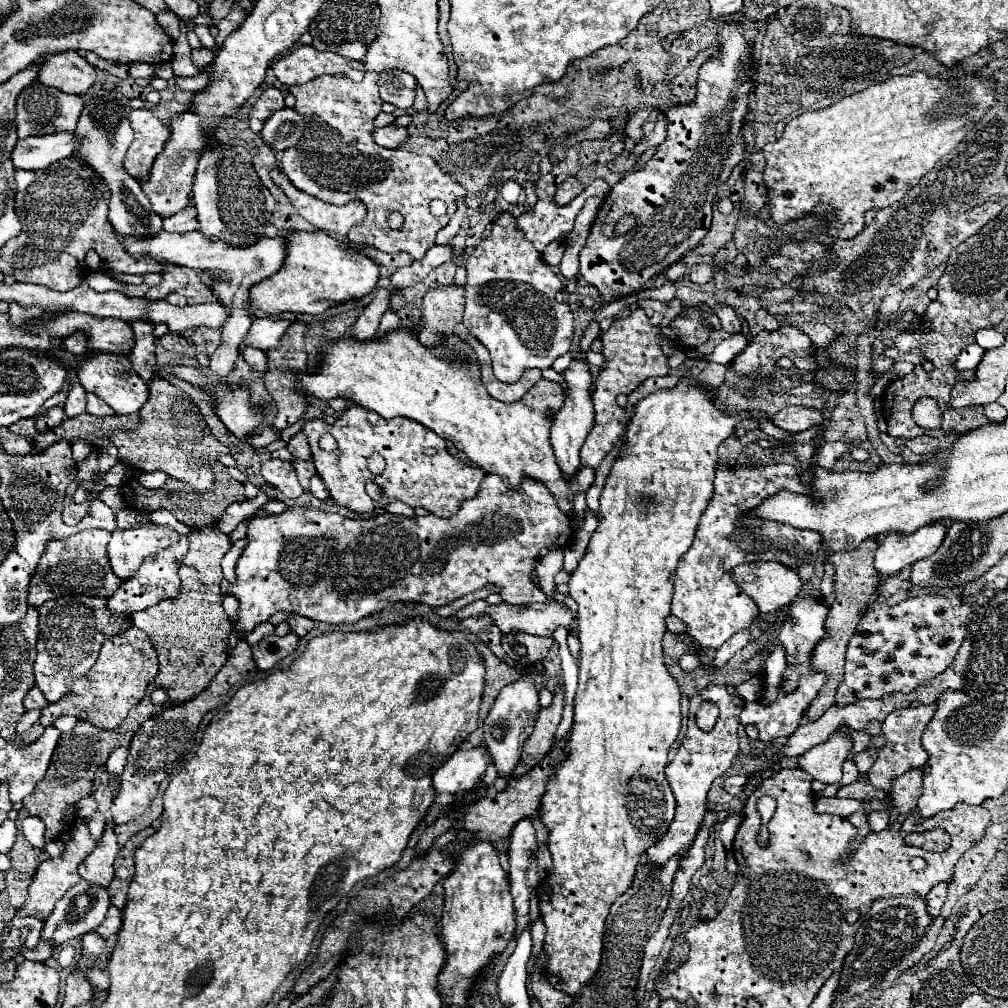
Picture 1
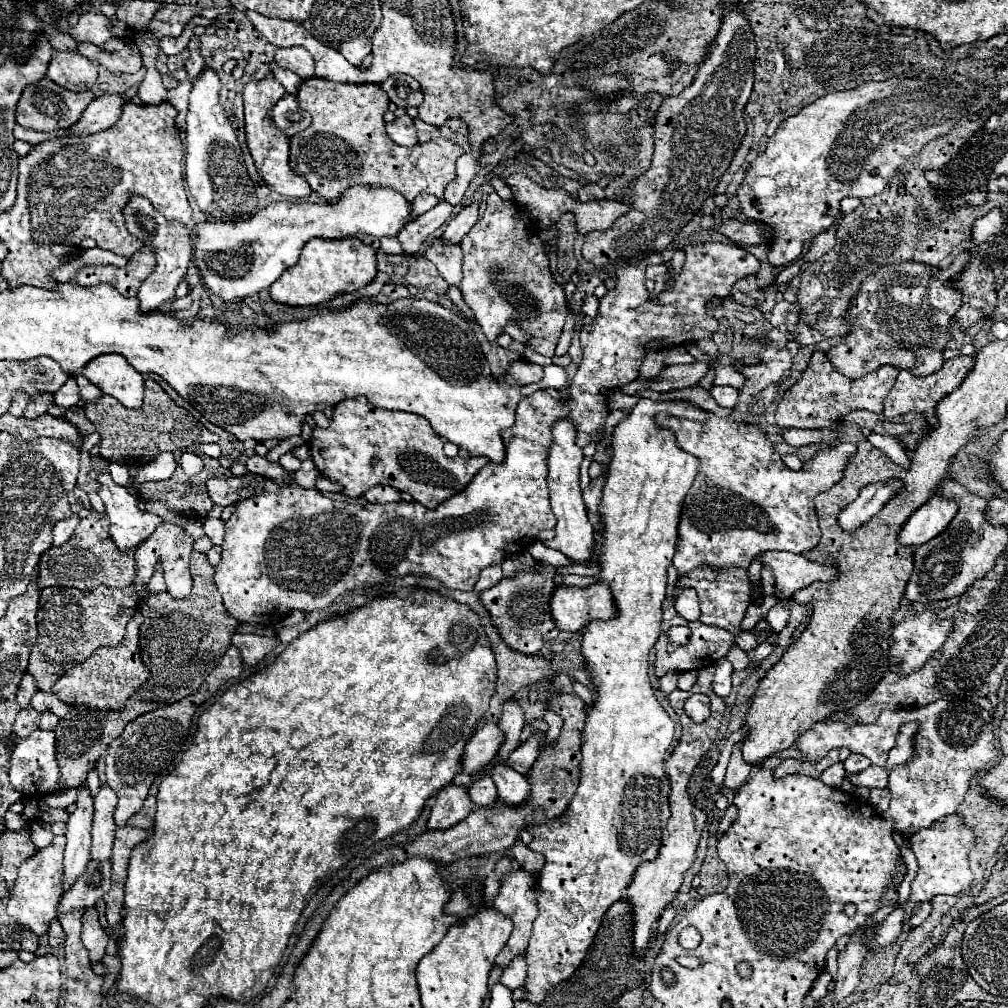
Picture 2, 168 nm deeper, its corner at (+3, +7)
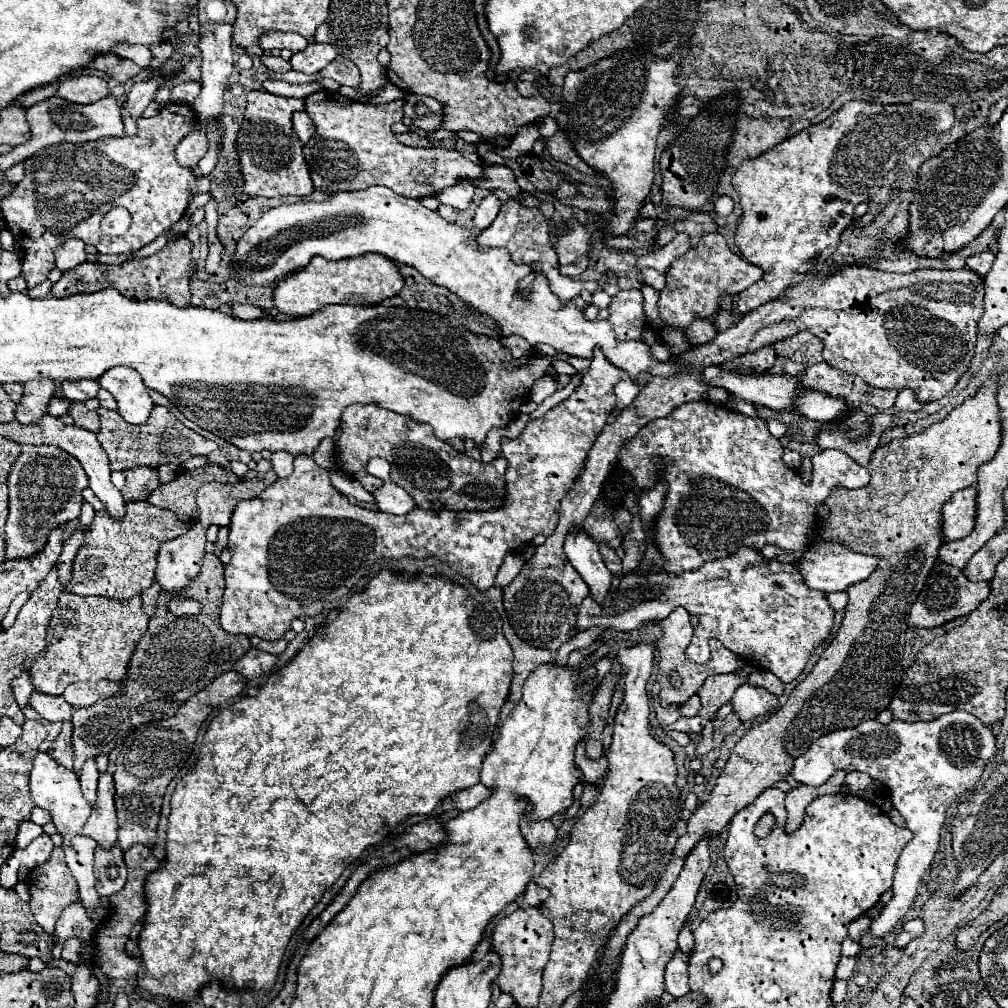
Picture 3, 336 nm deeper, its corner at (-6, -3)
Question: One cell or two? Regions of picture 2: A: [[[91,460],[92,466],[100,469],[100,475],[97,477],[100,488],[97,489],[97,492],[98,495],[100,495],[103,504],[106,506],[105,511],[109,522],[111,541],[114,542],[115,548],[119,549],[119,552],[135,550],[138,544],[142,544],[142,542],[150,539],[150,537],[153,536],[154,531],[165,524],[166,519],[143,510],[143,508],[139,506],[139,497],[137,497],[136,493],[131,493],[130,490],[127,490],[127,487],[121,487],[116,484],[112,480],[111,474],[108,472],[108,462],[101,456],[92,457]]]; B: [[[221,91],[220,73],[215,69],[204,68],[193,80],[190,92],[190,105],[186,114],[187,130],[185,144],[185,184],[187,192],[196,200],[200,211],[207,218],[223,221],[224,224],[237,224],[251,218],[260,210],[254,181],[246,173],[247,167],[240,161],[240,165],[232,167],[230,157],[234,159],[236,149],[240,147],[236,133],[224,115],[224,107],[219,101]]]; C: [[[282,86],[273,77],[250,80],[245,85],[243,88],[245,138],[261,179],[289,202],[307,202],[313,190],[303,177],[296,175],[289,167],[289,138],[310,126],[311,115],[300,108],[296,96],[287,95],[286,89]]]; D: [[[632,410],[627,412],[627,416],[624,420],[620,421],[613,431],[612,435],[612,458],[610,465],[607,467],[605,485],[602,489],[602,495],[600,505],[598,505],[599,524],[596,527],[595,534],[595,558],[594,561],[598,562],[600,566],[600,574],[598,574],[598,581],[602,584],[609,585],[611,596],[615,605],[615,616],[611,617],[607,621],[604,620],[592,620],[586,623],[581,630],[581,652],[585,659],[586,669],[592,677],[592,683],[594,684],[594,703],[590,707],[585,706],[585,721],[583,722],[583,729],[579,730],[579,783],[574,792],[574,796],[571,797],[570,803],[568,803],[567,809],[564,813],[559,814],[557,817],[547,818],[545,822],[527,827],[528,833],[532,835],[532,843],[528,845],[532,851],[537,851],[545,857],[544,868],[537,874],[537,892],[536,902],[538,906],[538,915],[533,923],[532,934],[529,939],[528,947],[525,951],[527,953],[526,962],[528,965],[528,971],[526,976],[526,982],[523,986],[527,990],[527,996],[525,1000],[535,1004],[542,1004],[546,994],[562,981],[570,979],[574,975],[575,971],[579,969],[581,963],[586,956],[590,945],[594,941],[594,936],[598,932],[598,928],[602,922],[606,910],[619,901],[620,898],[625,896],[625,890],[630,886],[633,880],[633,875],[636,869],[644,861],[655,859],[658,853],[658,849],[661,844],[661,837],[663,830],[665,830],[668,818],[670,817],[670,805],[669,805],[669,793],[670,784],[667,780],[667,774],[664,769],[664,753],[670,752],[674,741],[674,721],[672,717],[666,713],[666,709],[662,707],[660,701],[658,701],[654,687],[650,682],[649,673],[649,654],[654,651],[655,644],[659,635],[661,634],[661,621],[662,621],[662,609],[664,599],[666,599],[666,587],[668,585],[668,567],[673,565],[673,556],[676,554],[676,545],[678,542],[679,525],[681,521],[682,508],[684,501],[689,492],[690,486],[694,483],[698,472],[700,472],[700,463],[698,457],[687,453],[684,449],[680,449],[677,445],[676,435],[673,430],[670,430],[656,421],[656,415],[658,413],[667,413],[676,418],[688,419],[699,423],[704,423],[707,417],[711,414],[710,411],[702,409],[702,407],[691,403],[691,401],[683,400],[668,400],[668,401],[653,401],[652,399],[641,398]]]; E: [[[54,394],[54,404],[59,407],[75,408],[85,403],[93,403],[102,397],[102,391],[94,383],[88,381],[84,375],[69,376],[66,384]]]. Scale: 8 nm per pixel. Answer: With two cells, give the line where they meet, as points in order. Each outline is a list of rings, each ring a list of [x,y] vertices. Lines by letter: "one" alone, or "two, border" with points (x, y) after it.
A: one
B: one
C: two, border (286, 93), (273, 105), (271, 120), (288, 138)
D: one
E: two, border (75, 377), (78, 391), (81, 404)

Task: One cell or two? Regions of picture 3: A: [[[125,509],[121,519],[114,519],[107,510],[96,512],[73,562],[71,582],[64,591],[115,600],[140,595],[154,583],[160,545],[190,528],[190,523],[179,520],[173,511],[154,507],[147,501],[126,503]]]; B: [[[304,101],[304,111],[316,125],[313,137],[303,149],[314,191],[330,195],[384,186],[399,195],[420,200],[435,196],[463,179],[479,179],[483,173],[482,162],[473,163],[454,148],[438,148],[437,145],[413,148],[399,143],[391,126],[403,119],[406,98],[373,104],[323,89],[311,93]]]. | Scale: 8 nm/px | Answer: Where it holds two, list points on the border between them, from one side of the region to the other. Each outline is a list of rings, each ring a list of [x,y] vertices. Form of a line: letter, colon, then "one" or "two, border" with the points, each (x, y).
A: one
B: one

